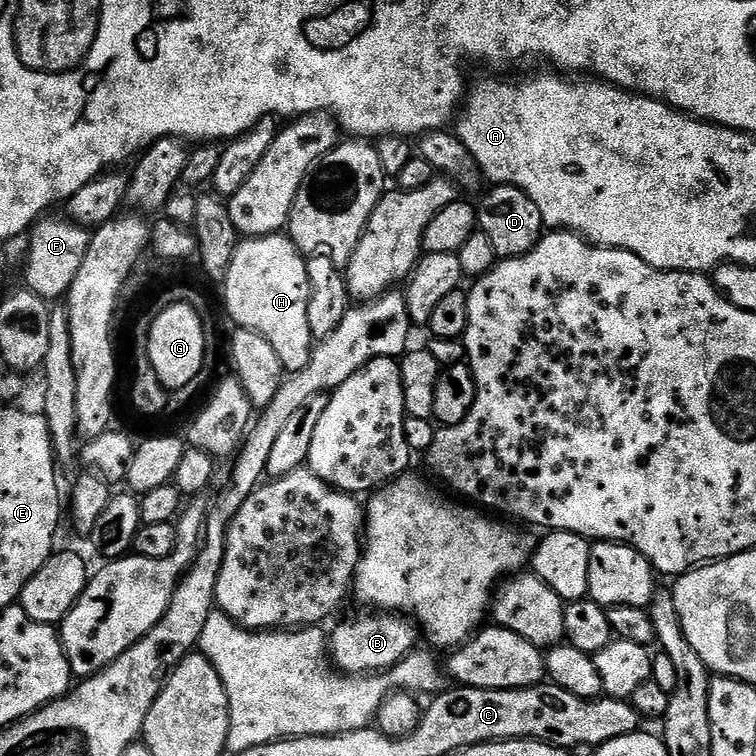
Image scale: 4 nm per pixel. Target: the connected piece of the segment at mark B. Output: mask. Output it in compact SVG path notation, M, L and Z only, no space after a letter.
M383 610L377 611L376 616L360 616L357 620L348 620L330 632L330 660L339 671L345 674L379 674L393 668L402 658L417 647L418 628L411 619L400 614L393 614Z

